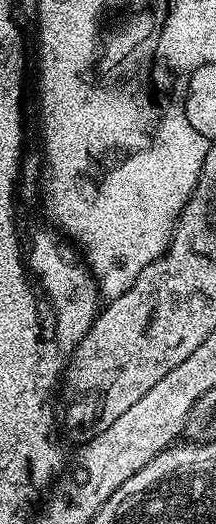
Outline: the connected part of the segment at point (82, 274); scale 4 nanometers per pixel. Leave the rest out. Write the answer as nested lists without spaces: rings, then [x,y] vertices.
[[[50,229],[37,232],[33,236],[33,244],[30,246],[25,258],[26,265],[28,267],[28,273],[36,280],[38,287],[44,290],[49,306],[55,316],[55,322],[53,324],[52,332],[47,332],[47,330],[40,331],[39,341],[45,344],[49,349],[55,353],[55,362],[59,365],[59,368],[66,367],[69,363],[70,358],[74,354],[74,350],[82,342],[84,336],[91,328],[95,319],[98,317],[100,294],[98,292],[98,286],[95,282],[94,277],[91,275],[91,271],[87,269],[84,263],[78,262],[70,256],[70,254],[62,250],[57,238]]]

